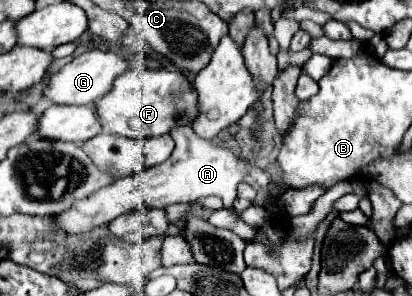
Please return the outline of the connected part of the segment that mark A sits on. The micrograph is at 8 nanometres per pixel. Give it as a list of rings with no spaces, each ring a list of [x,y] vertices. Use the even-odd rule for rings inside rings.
[[[190,127],[172,129],[172,139],[176,147],[168,161],[144,169],[144,173],[128,175],[124,179],[116,179],[112,185],[96,191],[92,197],[84,201],[76,201],[72,209],[56,215],[58,227],[66,233],[84,233],[98,225],[106,225],[122,213],[142,207],[168,207],[172,203],[194,203],[198,197],[216,195],[224,201],[224,207],[232,211],[232,201],[236,199],[238,185],[246,179],[252,163],[234,155],[230,149],[212,147],[210,141],[204,141],[194,135]]]

